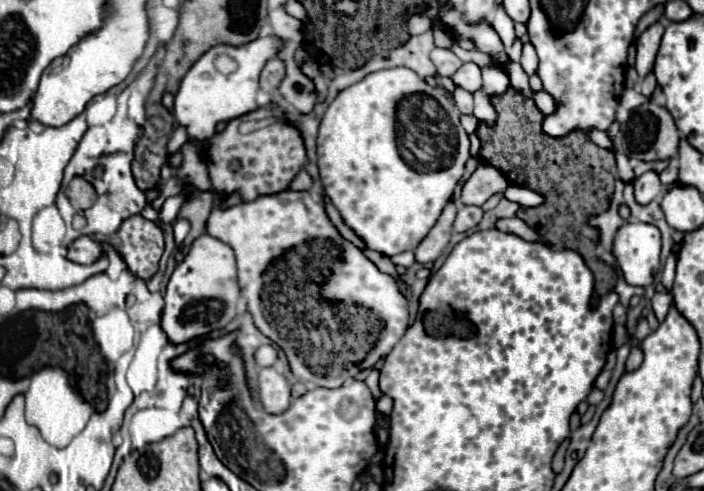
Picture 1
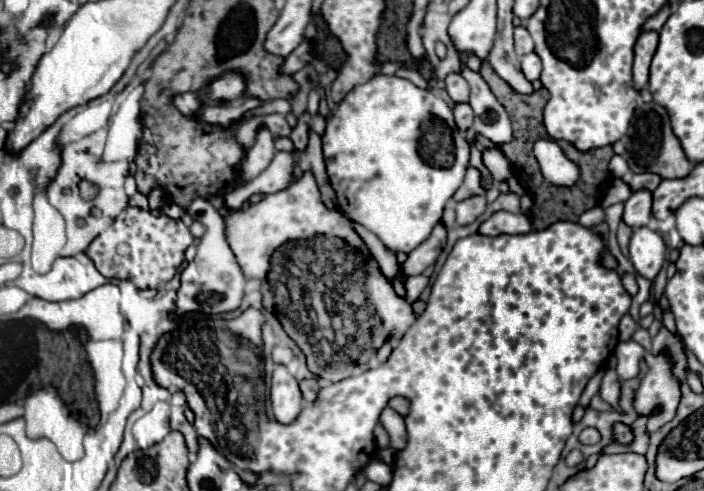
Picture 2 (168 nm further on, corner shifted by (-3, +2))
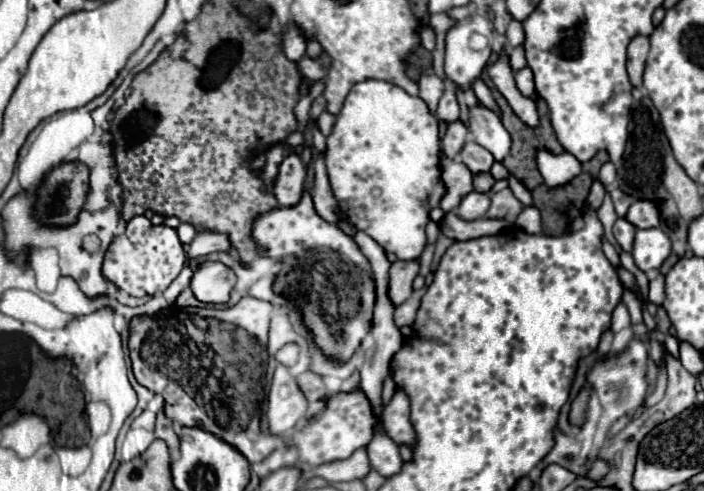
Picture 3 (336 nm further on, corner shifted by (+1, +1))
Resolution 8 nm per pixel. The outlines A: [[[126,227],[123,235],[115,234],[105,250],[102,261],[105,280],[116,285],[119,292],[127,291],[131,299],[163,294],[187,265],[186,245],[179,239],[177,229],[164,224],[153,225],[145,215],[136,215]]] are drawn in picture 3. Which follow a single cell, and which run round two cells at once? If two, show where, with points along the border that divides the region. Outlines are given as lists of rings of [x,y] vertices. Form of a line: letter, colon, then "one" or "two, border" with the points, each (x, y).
A: one

